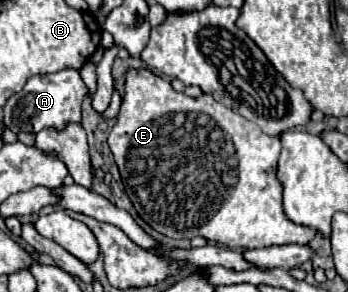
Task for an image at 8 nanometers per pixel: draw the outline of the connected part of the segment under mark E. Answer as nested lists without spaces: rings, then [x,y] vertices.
[[[131,70],[125,82],[121,112],[107,142],[137,214],[153,230],[169,238],[203,236],[209,242],[225,244],[231,250],[247,250],[281,244],[303,246],[317,234],[315,230],[293,224],[283,212],[283,186],[277,178],[281,142],[263,134],[255,122],[235,114],[209,94],[189,98],[175,92],[169,80],[163,80],[149,70]]]

